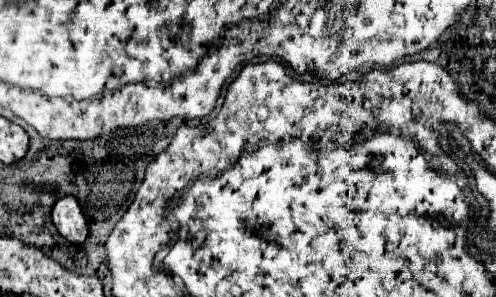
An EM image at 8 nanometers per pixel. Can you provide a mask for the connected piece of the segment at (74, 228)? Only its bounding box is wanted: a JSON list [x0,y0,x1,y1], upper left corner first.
[52,196,88,244]

